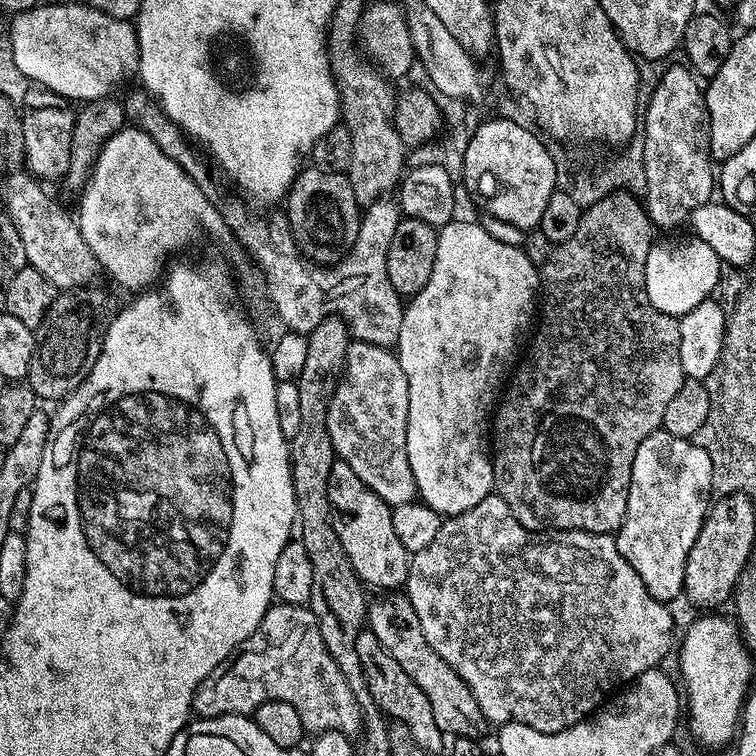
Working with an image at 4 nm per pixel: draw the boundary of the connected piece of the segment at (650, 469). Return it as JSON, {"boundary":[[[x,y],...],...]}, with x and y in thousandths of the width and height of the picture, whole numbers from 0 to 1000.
{"boundary":[[[874,569],[860,574],[860,579],[844,590],[844,601],[839,601],[839,616],[833,622],[828,685],[813,712],[823,738],[839,749],[844,765],[849,765],[854,780],[868,794],[882,796],[903,784],[907,738],[913,733],[913,722],[918,722],[918,712],[923,712],[923,701],[929,701],[929,690],[937,681],[943,656],[939,601],[915,582],[892,579]]]}

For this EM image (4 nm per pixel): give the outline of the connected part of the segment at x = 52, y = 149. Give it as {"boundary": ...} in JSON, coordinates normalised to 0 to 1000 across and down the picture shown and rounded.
{"boundary":[[[52,114],[38,115],[38,122],[32,127],[32,138],[37,144],[30,144],[29,163],[32,167],[32,204],[30,213],[37,214],[36,226],[54,239],[74,238],[89,234],[93,220],[93,198],[95,197],[95,179],[98,177],[98,161],[101,148],[91,134],[83,132],[77,124],[71,124],[63,116]]]}

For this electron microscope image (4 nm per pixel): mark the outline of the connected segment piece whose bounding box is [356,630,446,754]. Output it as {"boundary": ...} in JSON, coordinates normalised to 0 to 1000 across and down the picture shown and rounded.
{"boundary":[[[479,835],[474,839],[474,876],[479,876],[479,886],[484,897],[484,907],[495,923],[499,937],[508,943],[509,948],[532,955],[542,966],[548,978],[566,997],[574,995],[586,996],[590,989],[589,970],[582,967],[579,955],[574,955],[574,939],[569,939],[569,929],[563,918],[553,913],[548,897],[521,876],[521,870],[508,858],[505,849],[495,844],[489,835]]]}

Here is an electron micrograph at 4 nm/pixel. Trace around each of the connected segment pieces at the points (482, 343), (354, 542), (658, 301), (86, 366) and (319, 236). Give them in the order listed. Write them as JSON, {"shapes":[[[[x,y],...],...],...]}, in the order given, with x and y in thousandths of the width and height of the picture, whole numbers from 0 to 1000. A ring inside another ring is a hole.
{"shapes":[[[[599,290],[598,295],[589,296],[579,307],[579,336],[574,341],[574,357],[569,357],[569,373],[562,378],[553,390],[544,393],[538,398],[534,409],[534,419],[532,421],[532,437],[526,442],[526,452],[521,458],[522,464],[529,474],[529,483],[537,495],[537,505],[540,507],[540,520],[542,521],[542,537],[540,538],[540,557],[537,558],[537,601],[542,606],[542,622],[548,627],[548,638],[550,639],[550,649],[554,660],[563,668],[573,672],[583,685],[594,683],[604,683],[616,675],[622,675],[627,669],[632,669],[632,664],[638,664],[638,659],[652,655],[653,642],[651,639],[651,604],[648,602],[648,557],[653,550],[653,541],[657,538],[659,530],[664,524],[664,515],[668,512],[669,504],[673,501],[675,493],[679,491],[680,483],[684,480],[685,470],[683,464],[688,460],[688,448],[693,444],[693,438],[698,433],[702,435],[706,429],[706,419],[712,413],[712,382],[714,378],[714,362],[710,351],[701,347],[701,341],[696,341],[692,327],[681,328],[680,325],[669,325],[669,320],[659,320],[659,315],[648,315],[648,310],[640,303],[639,295],[623,296],[619,291]]],[[[448,606],[439,612],[434,657],[439,665],[443,696],[447,712],[452,717],[452,728],[483,774],[503,778],[497,780],[529,780],[540,771],[540,749],[542,733],[532,717],[526,717],[526,706],[521,706],[520,668],[509,664],[458,611]]],[[[869,316],[854,336],[854,389],[876,415],[906,418],[918,405],[938,396],[948,385],[955,364],[955,345],[934,320]],[[954,354],[954,356],[952,356]]],[[[112,378],[85,384],[65,405],[53,433],[46,435],[48,462],[40,474],[40,489],[34,504],[54,530],[78,532],[95,522],[103,511],[124,489],[138,458],[138,396],[143,386],[134,378]]],[[[398,221],[378,255],[378,284],[386,313],[403,345],[419,352],[444,352],[460,337],[476,308],[479,272],[471,266],[466,242],[452,228]]]]}

